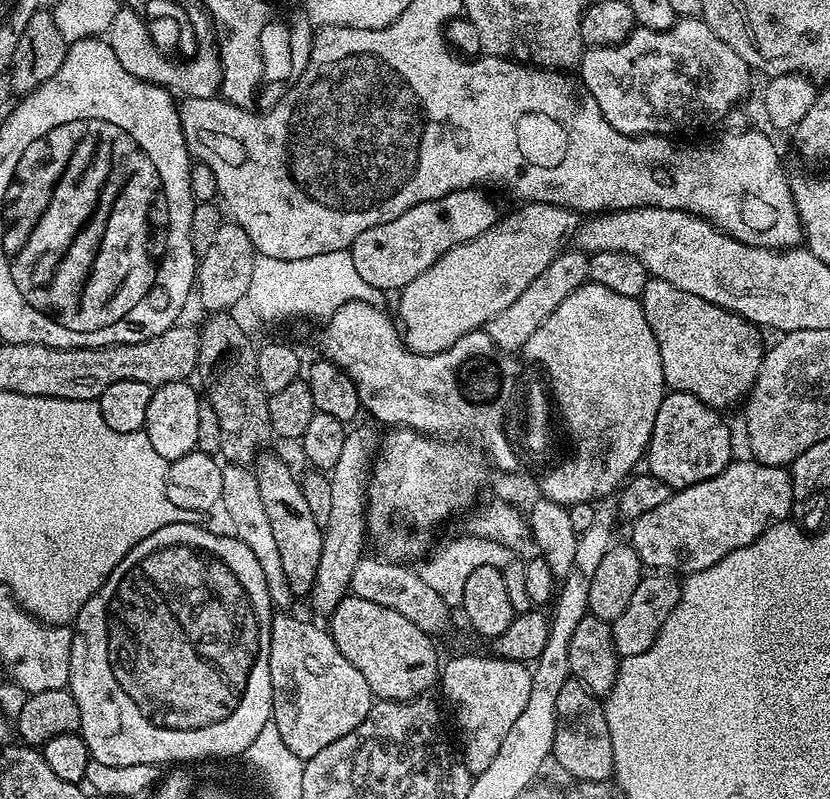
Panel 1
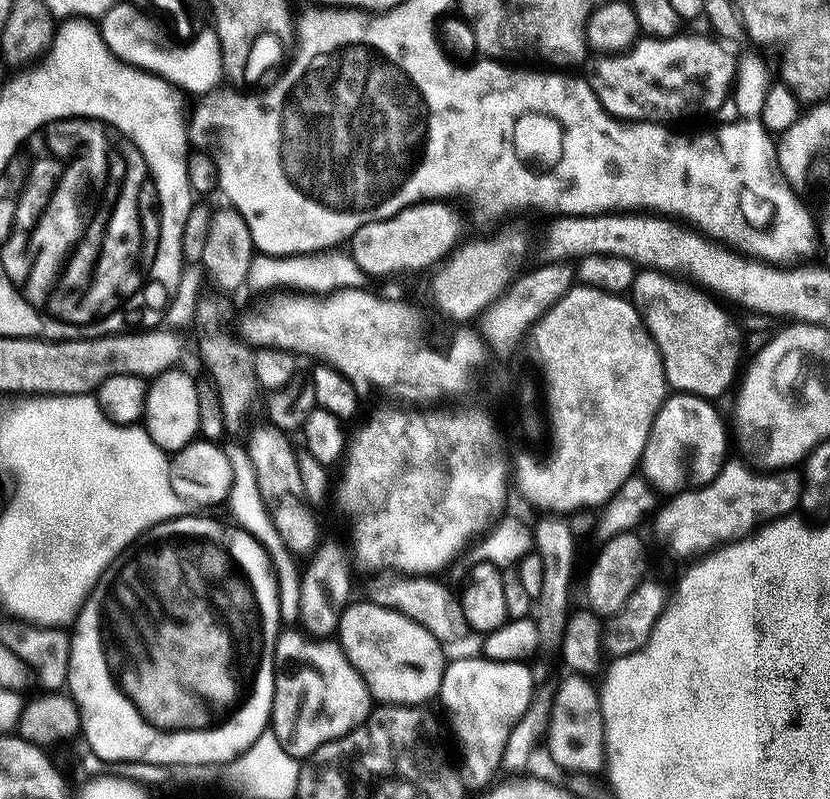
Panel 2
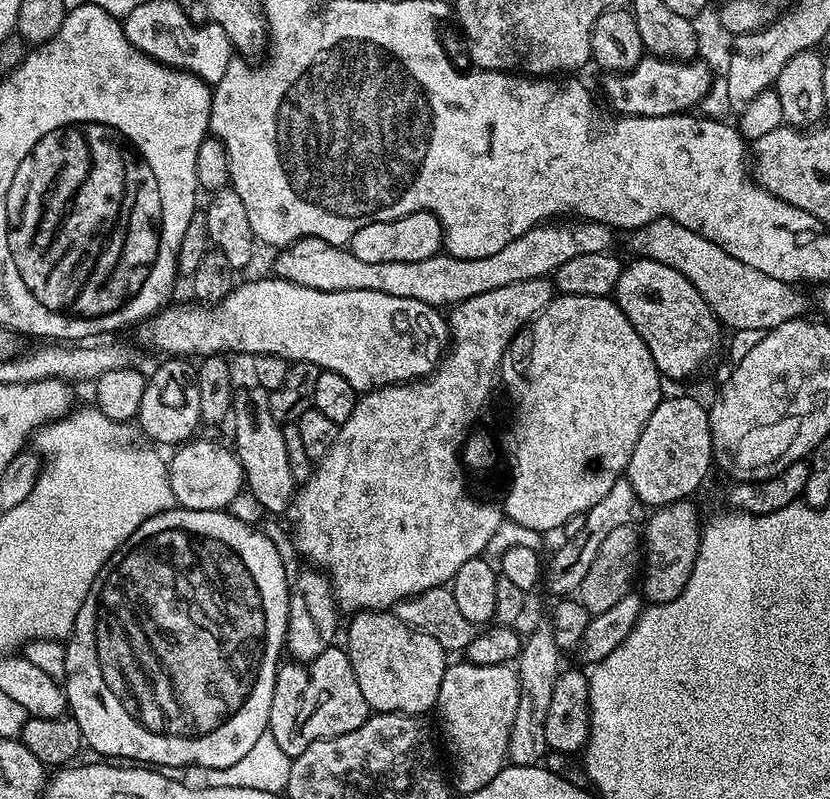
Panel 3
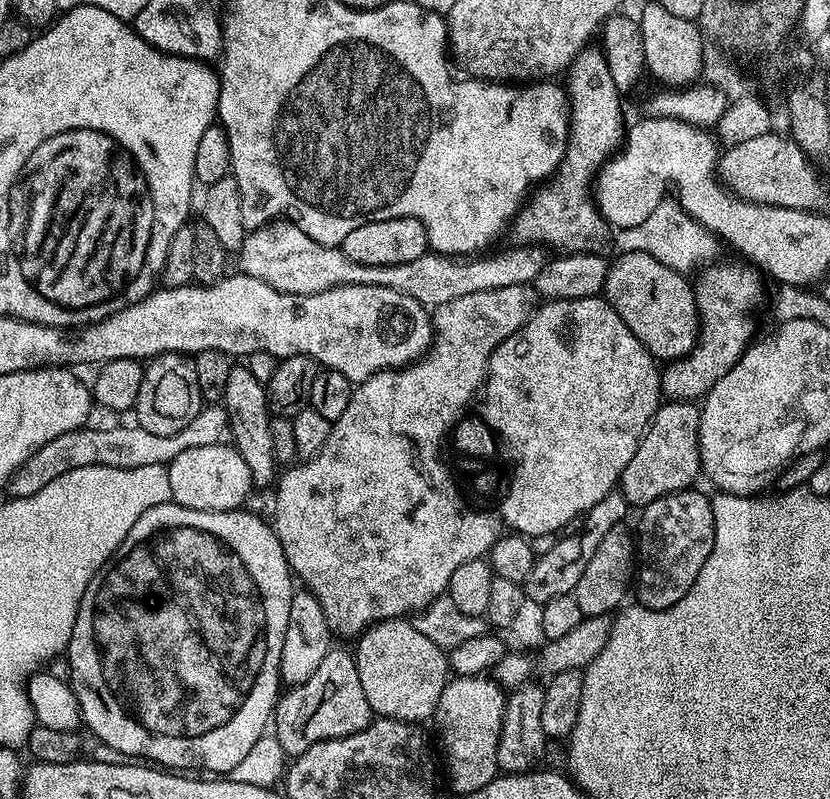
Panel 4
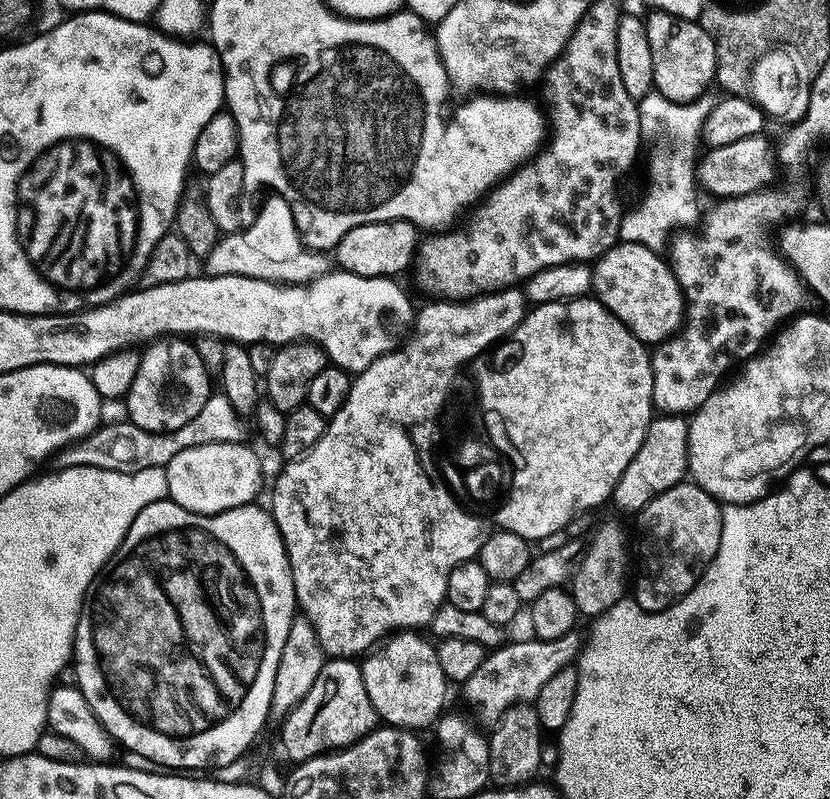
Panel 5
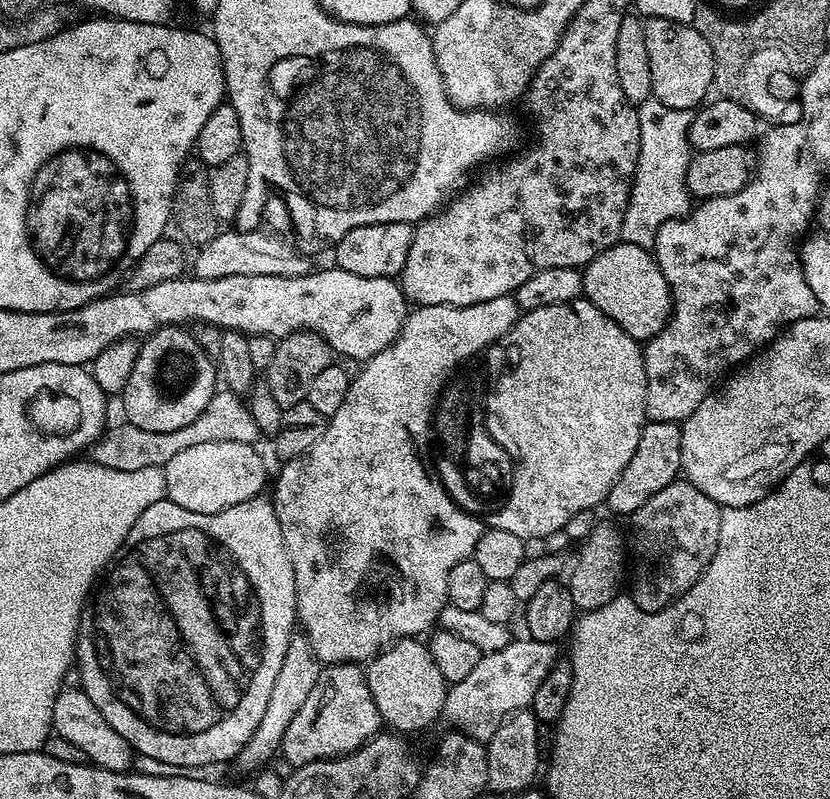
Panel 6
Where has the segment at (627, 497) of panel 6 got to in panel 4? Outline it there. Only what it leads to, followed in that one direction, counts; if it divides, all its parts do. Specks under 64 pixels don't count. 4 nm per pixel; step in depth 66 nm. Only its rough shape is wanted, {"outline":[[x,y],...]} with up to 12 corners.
{"outline":[[700,408],[656,409],[618,490],[629,505],[693,487]]}

